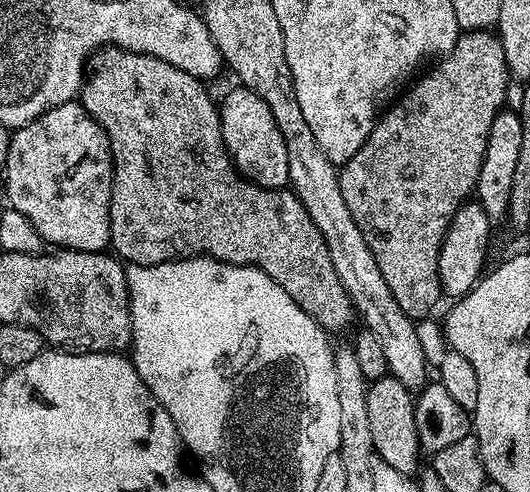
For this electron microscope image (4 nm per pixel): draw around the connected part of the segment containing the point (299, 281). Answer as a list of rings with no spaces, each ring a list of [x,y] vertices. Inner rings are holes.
[[[101,47],[89,60],[89,70],[86,72],[83,80],[83,86],[81,88],[81,102],[83,108],[86,109],[87,114],[99,122],[105,129],[107,134],[107,140],[111,146],[111,163],[115,167],[115,176],[111,182],[111,200],[109,201],[109,233],[111,234],[111,242],[109,244],[110,250],[114,252],[116,256],[124,264],[134,265],[137,267],[144,267],[145,265],[161,265],[162,263],[170,263],[172,259],[186,259],[188,257],[203,257],[207,256],[212,259],[219,259],[223,263],[236,263],[242,267],[260,267],[264,273],[270,277],[274,283],[281,285],[281,289],[285,289],[285,293],[289,293],[289,297],[293,297],[293,301],[297,301],[297,305],[301,305],[301,309],[305,309],[305,313],[309,313],[309,317],[313,317],[315,322],[328,333],[334,333],[334,331],[343,331],[351,322],[356,322],[357,316],[355,314],[355,306],[351,303],[349,293],[345,293],[345,285],[341,285],[341,277],[337,277],[337,269],[333,269],[333,260],[329,257],[329,249],[325,247],[325,237],[321,237],[321,229],[317,229],[317,225],[313,225],[313,217],[309,217],[309,213],[305,209],[305,205],[295,196],[295,192],[290,189],[276,189],[273,187],[261,187],[257,183],[251,182],[250,179],[239,174],[235,170],[234,163],[231,162],[231,154],[227,152],[227,146],[223,140],[223,134],[221,133],[221,121],[219,120],[219,108],[216,100],[211,100],[211,95],[206,91],[204,84],[197,77],[193,77],[189,73],[185,73],[185,69],[177,69],[177,65],[169,65],[169,61],[161,61],[157,57],[149,57],[148,55],[142,55],[141,53],[133,53],[132,51],[123,51],[119,47]]]

